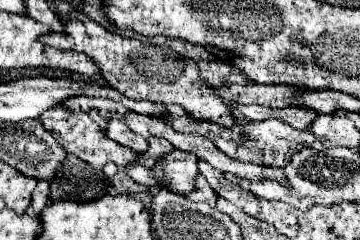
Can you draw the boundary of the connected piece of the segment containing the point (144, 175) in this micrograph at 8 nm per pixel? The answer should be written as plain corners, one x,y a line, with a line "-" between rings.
132,165
132,167
126,169
126,173
128,173
134,181
138,181
138,183
142,183
142,185
146,185
146,187
160,189
160,183
162,183
162,181
154,179
154,173
152,173
150,169
146,169
144,165

